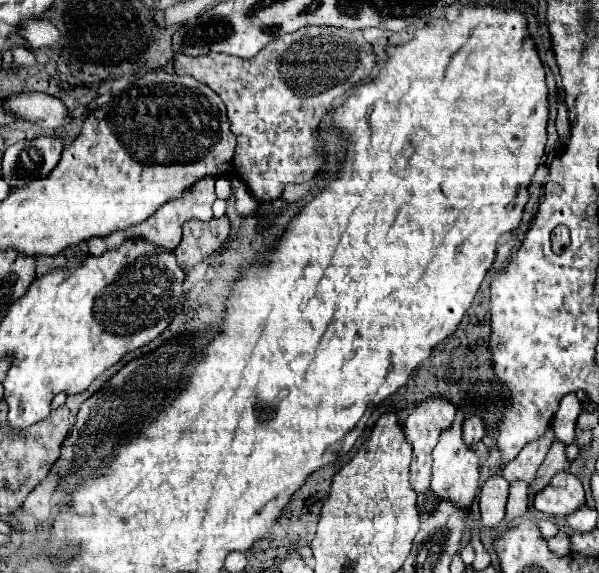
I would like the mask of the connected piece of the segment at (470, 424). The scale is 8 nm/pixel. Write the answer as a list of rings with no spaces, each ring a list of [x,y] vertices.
[[[473,414],[471,418],[467,418],[463,424],[463,436],[469,446],[479,442],[485,436],[485,420],[479,414]]]

